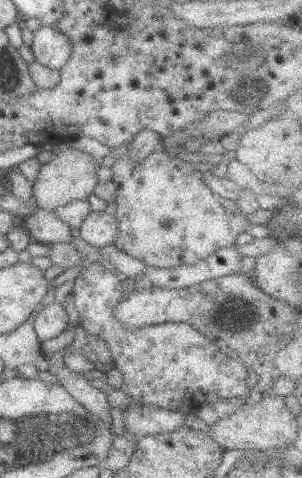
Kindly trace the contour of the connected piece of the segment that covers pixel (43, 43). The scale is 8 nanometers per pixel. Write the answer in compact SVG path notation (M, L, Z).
M45 25L34 32L31 49L35 61L58 71L67 64L72 52L69 37L51 25Z

